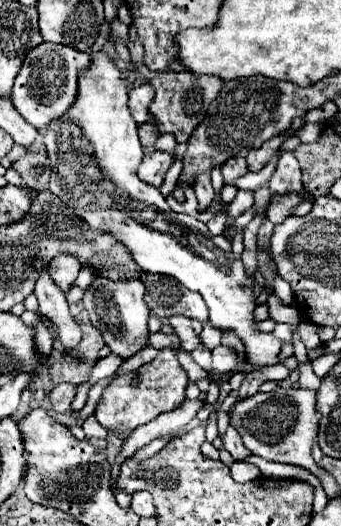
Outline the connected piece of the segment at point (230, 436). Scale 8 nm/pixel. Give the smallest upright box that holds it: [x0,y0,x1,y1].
[222,425,250,461]

